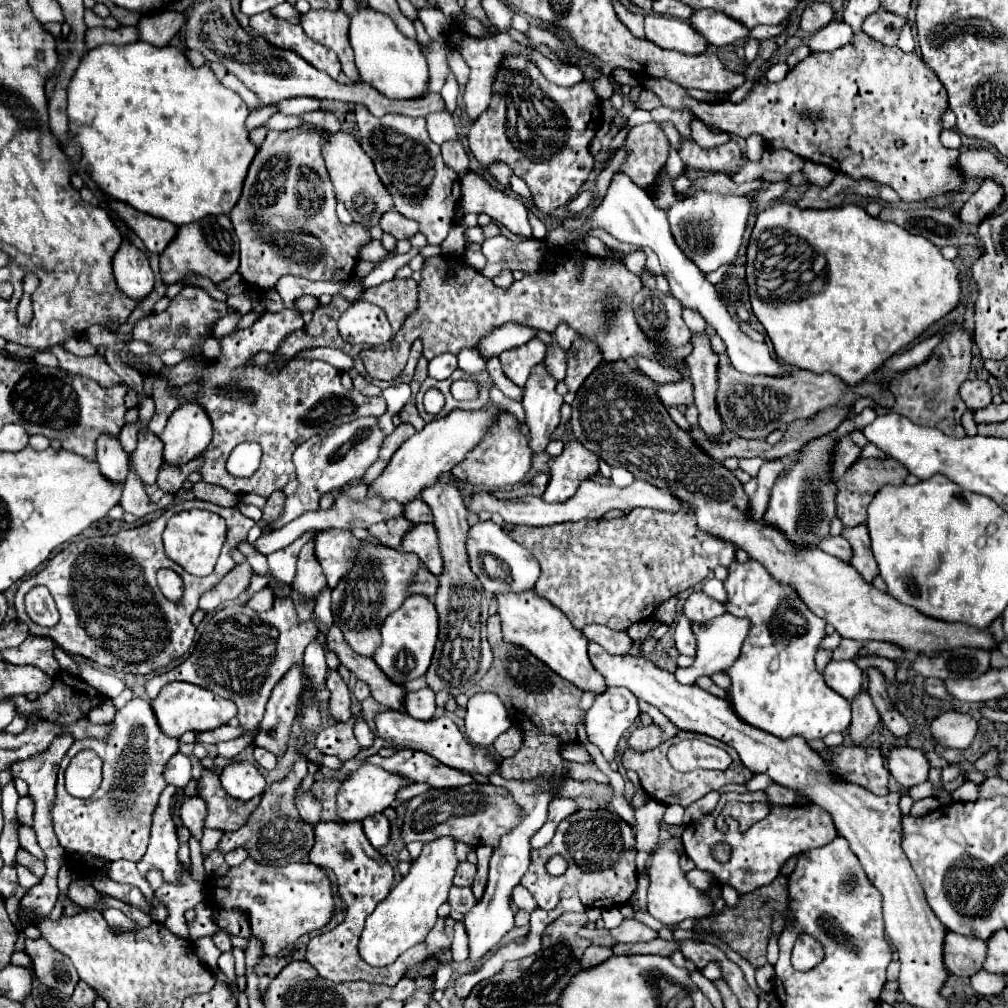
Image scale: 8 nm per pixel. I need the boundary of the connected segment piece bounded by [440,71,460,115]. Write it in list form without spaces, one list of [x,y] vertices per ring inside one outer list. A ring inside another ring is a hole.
[[[450,71],[445,85],[441,90],[441,96],[444,99],[447,107],[447,111],[453,115],[457,108],[457,100],[459,95],[459,85],[454,77],[454,74]]]

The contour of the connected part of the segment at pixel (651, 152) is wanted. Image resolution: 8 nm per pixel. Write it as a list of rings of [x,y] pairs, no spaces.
[[[658,124],[634,126],[626,136],[626,158],[618,172],[630,176],[642,190],[652,192],[656,188],[658,172],[666,166],[668,150],[668,138]]]

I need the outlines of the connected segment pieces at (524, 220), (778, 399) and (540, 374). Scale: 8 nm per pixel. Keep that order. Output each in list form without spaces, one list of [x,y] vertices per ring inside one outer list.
[[[470,172],[460,178],[462,182],[462,208],[464,212],[488,214],[494,222],[506,226],[512,234],[524,236],[534,240],[528,210],[526,206],[514,196],[500,188],[490,186],[482,176]]]
[[[718,354],[718,390],[716,408],[728,432],[746,440],[764,440],[770,432],[784,428],[798,418],[810,418],[818,410],[842,400],[848,386],[832,374],[812,374],[790,368],[782,376],[750,376],[732,368],[726,354]]]
[[[544,364],[532,368],[528,384],[524,386],[522,406],[526,410],[528,428],[530,428],[530,448],[540,454],[550,442],[550,434],[560,424],[560,406],[564,404],[562,396],[556,392],[558,380],[548,374]]]

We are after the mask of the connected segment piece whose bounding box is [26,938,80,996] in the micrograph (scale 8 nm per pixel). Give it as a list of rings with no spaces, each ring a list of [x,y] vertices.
[[[44,938],[26,940],[26,954],[32,958],[34,974],[48,988],[56,988],[66,996],[72,996],[80,982],[80,976],[68,956],[56,952]]]

